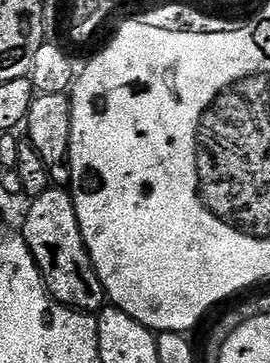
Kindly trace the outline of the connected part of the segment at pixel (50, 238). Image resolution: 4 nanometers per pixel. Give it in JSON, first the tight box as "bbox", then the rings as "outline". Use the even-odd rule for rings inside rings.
{"bbox":[19,186,107,312],"outline":[[[49,186],[30,199],[28,204],[29,209],[25,212],[19,235],[31,250],[31,258],[35,258],[49,293],[63,306],[77,312],[100,312],[107,304],[105,287],[91,262],[87,242],[83,242],[83,230],[79,230],[72,191],[61,186]]]}

